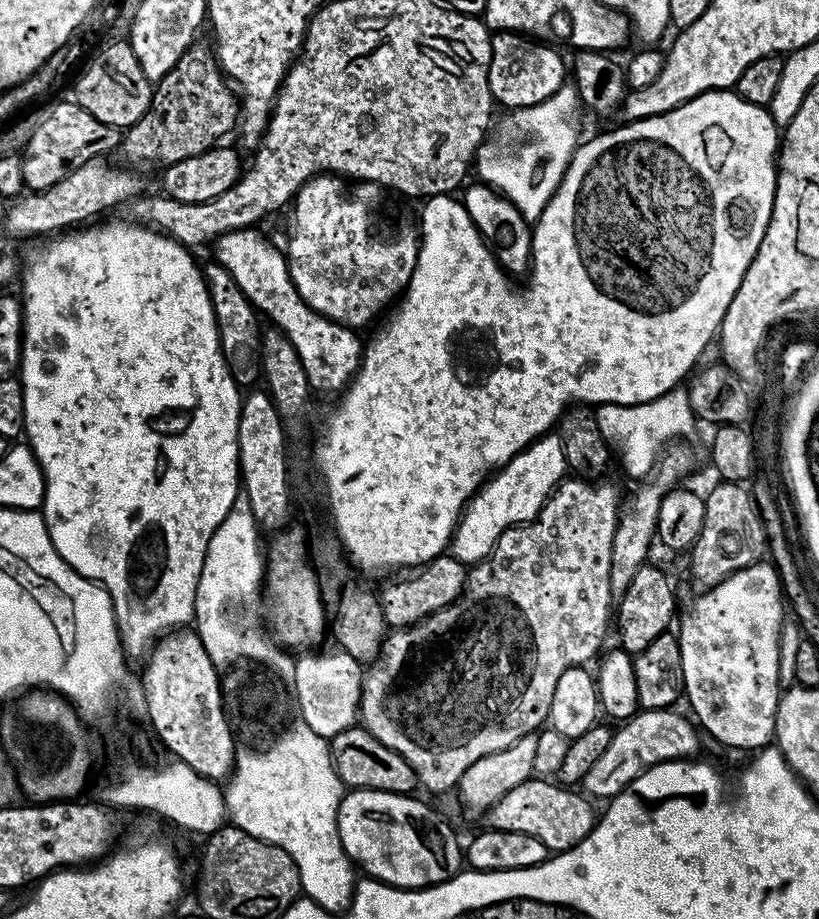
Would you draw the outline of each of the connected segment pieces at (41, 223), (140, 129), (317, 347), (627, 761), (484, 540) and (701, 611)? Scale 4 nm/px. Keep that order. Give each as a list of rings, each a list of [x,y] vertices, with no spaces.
[[[97,158],[95,160],[91,160],[90,162],[86,162],[82,166],[78,166],[78,170],[74,170],[70,174],[66,174],[66,178],[62,178],[62,182],[58,182],[57,184],[55,184],[54,186],[50,186],[46,190],[42,190],[41,192],[29,191],[27,194],[21,194],[15,197],[15,199],[13,199],[11,203],[9,203],[12,205],[10,205],[8,208],[9,230],[12,231],[13,234],[16,236],[40,236],[43,234],[43,232],[52,232],[48,234],[56,234],[56,233],[59,233],[61,230],[68,230],[68,229],[71,229],[73,226],[83,225],[85,222],[88,222],[88,221],[83,222],[83,220],[88,220],[91,218],[91,216],[98,215],[99,212],[104,211],[106,208],[112,207],[114,204],[118,204],[120,202],[122,204],[123,202],[133,200],[145,191],[144,180],[142,177],[139,176],[138,173],[136,173],[139,171],[133,170],[131,167],[128,167],[128,166],[119,166],[120,168],[115,168],[114,165],[107,164],[108,162],[109,161],[104,158]]]
[[[192,43],[171,70],[162,79],[155,81],[152,101],[146,114],[142,114],[142,118],[138,118],[138,122],[134,122],[123,133],[118,156],[124,159],[121,161],[125,165],[167,166],[186,158],[194,158],[217,147],[218,142],[225,139],[223,136],[231,128],[233,131],[237,127],[241,109],[237,93],[220,71],[215,51],[209,45],[207,48],[200,43]]]
[[[255,227],[235,228],[217,237],[214,241],[214,248],[217,248],[215,263],[230,270],[234,282],[238,282],[238,290],[246,294],[257,313],[261,317],[269,316],[276,323],[273,325],[292,343],[302,362],[302,370],[306,370],[309,389],[313,393],[343,393],[360,370],[362,340],[347,324],[326,319],[301,298],[288,272],[285,253],[281,249],[279,252],[262,233],[256,231],[260,230]]]
[[[649,708],[637,711],[635,715],[623,721],[613,731],[610,746],[606,746],[602,758],[598,758],[598,762],[594,762],[586,770],[582,779],[583,791],[592,798],[615,798],[618,793],[633,784],[647,768],[653,768],[655,764],[667,760],[687,760],[695,757],[699,753],[696,751],[700,748],[701,733],[687,715],[684,717],[676,711],[672,708]]]
[[[545,434],[539,440],[533,440],[524,451],[503,465],[468,501],[460,522],[452,533],[450,555],[457,562],[471,566],[477,560],[483,560],[492,553],[492,547],[495,546],[498,537],[504,533],[505,528],[531,521],[534,515],[532,480],[559,482],[565,479],[564,446],[559,435],[552,435]]]
[[[771,563],[739,568],[729,571],[728,577],[715,588],[701,591],[688,617],[678,627],[684,675],[683,695],[686,700],[688,696],[693,712],[691,715],[698,721],[699,727],[705,733],[708,731],[718,743],[756,750],[769,743],[776,726],[776,707],[782,695],[778,654],[780,631],[786,623],[786,604],[782,599],[780,576]]]

